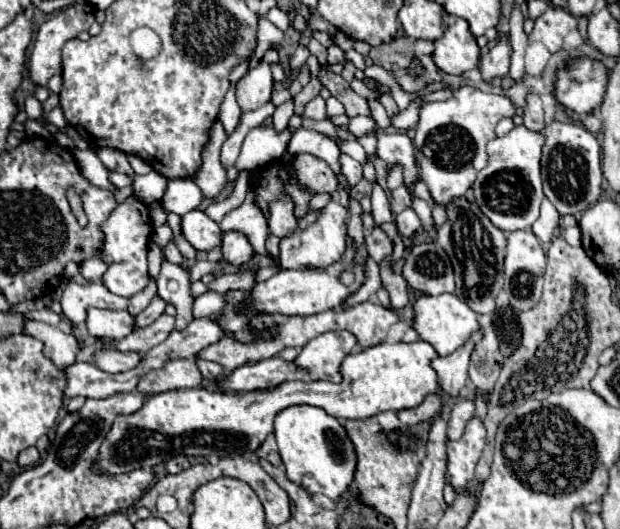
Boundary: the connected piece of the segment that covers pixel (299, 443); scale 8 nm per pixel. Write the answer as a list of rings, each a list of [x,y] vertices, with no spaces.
[[[290,406],[276,416],[274,436],[290,482],[300,484],[312,496],[324,494],[332,502],[338,502],[348,492],[356,472],[356,450],[348,432],[336,418],[328,416],[322,408]]]

